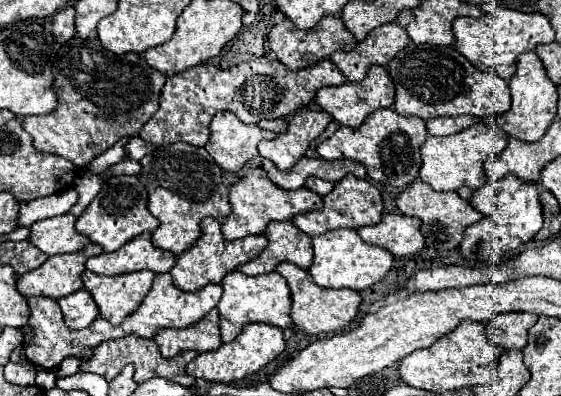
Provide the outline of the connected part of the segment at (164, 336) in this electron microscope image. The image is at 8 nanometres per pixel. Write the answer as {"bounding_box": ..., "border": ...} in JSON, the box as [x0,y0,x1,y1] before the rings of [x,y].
{"bounding_box":[154,309,222,357],"border":[[[212,309],[204,319],[198,321],[198,325],[184,329],[160,329],[154,341],[164,357],[174,357],[188,349],[194,349],[198,353],[214,351],[222,343],[218,327],[218,309]]]}

